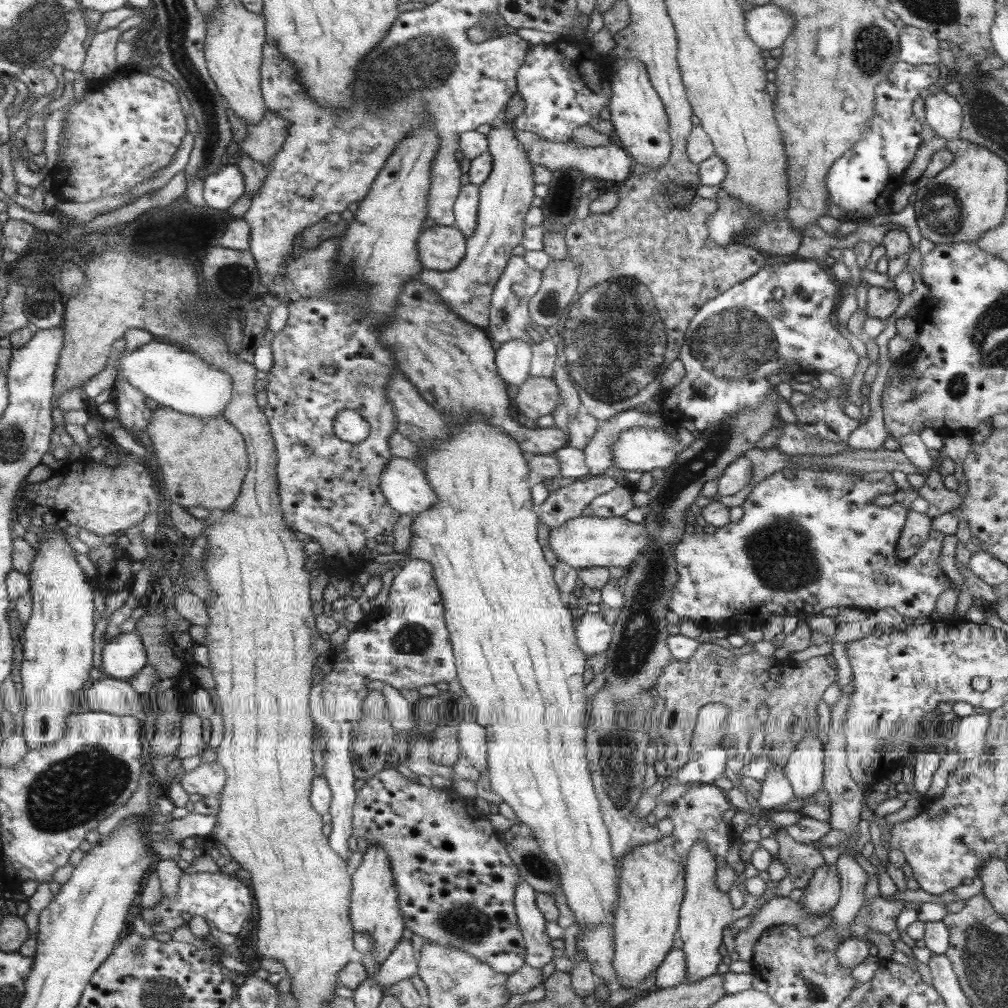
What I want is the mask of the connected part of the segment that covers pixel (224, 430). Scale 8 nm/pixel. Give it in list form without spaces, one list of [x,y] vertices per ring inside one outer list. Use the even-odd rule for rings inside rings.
[[[159,406],[147,430],[162,471],[169,498],[181,506],[201,506],[211,511],[231,508],[242,490],[249,465],[246,441],[221,415],[197,418]]]

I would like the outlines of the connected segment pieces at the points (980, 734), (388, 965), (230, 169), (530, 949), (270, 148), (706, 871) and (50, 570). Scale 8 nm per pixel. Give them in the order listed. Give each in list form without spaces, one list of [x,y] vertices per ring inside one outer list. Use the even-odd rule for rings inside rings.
[[[973,713],[959,719],[955,736],[951,739],[955,741],[960,760],[970,761],[971,758],[982,756],[987,726],[990,726],[990,718],[985,714]]]
[[[401,938],[391,954],[382,960],[379,970],[376,970],[372,977],[382,990],[385,990],[391,984],[409,979],[415,974],[417,965],[410,941]]]
[[[235,164],[220,166],[220,170],[207,176],[202,184],[205,205],[213,210],[227,210],[237,198],[243,196],[243,177]]]
[[[520,876],[519,884],[514,890],[514,906],[526,945],[525,964],[541,969],[543,964],[551,960],[551,946],[547,944],[543,916],[535,904],[535,893],[534,887],[529,886]]]
[[[268,110],[259,123],[247,127],[247,136],[239,143],[239,150],[261,162],[267,170],[285,140],[286,128],[285,121]]]
[[[703,841],[695,842],[685,854],[685,896],[682,900],[681,912],[678,913],[678,930],[686,957],[687,983],[715,974],[715,966],[721,960],[717,948],[721,946],[723,928],[735,922],[737,918],[749,916],[743,914],[743,910],[733,909],[727,892],[718,889],[715,866],[717,864],[713,860],[713,855],[707,843]]]
[[[43,532],[38,542],[40,550],[29,574],[34,611],[26,622],[25,652],[20,664],[22,694],[26,700],[20,725],[24,728],[29,751],[45,749],[65,738],[69,717],[80,710],[79,692],[91,681],[91,670],[95,666],[93,616],[97,608],[91,579],[79,564],[64,533]]]

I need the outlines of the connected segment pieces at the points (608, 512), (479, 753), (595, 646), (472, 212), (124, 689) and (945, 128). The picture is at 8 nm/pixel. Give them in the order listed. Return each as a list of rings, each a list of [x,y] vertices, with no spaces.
[[[623,483],[616,484],[609,492],[599,494],[589,501],[589,504],[581,511],[581,516],[596,516],[599,518],[623,517],[627,510],[633,508],[631,495]]]
[[[474,720],[461,721],[456,728],[460,753],[480,774],[485,773],[487,770],[485,730]]]
[[[581,610],[575,625],[575,634],[579,650],[587,656],[596,655],[608,647],[612,635],[612,626],[607,624],[601,613]]]
[[[466,182],[462,186],[453,206],[454,227],[466,237],[475,230],[476,208],[478,205],[478,187]]]
[[[105,676],[86,690],[86,699],[91,711],[134,716],[143,723],[144,714],[139,707],[141,696],[127,680]]]
[[[943,91],[927,95],[924,100],[924,117],[933,132],[946,140],[957,139],[962,124],[962,105]]]

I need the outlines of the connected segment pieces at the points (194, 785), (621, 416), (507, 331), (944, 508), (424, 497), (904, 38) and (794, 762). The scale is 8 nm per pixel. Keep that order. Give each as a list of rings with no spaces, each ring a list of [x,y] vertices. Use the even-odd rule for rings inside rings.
[[[201,762],[193,771],[179,780],[184,791],[190,796],[213,796],[220,793],[226,782],[226,772],[215,762]]]
[[[634,409],[624,410],[603,422],[599,422],[594,435],[582,450],[588,474],[591,477],[597,477],[614,467],[611,447],[620,432],[635,426],[662,428],[664,423],[659,414],[647,414]]]
[[[521,256],[509,258],[509,262],[495,283],[491,294],[486,330],[497,344],[513,339],[519,339],[529,344],[533,351],[533,360],[530,360],[533,362],[533,366],[530,366],[530,372],[539,372],[539,374],[530,374],[530,376],[551,377],[555,366],[556,343],[551,341],[551,337],[545,329],[531,323],[528,312],[528,302],[537,293],[540,283],[541,271],[527,266]]]
[[[938,467],[929,470],[924,476],[923,486],[915,489],[916,494],[928,502],[928,509],[925,515],[931,520],[940,514],[954,510],[954,508],[957,510],[963,500],[959,493],[943,486],[943,476],[938,471]]]
[[[393,456],[380,476],[382,493],[393,510],[415,516],[429,510],[438,496],[417,462]]]
[[[914,26],[899,29],[901,52],[899,60],[913,66],[933,64],[939,66],[938,40],[930,33]]]
[[[809,734],[797,744],[790,761],[783,765],[783,771],[792,786],[793,799],[805,801],[822,788],[825,750],[817,734]]]

